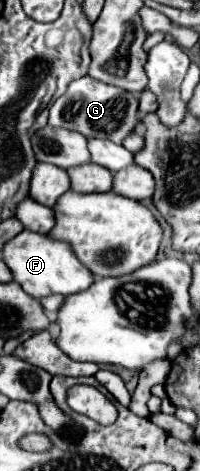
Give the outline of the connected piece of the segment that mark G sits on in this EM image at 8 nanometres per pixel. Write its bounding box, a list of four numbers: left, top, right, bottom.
[49,76,137,144]

